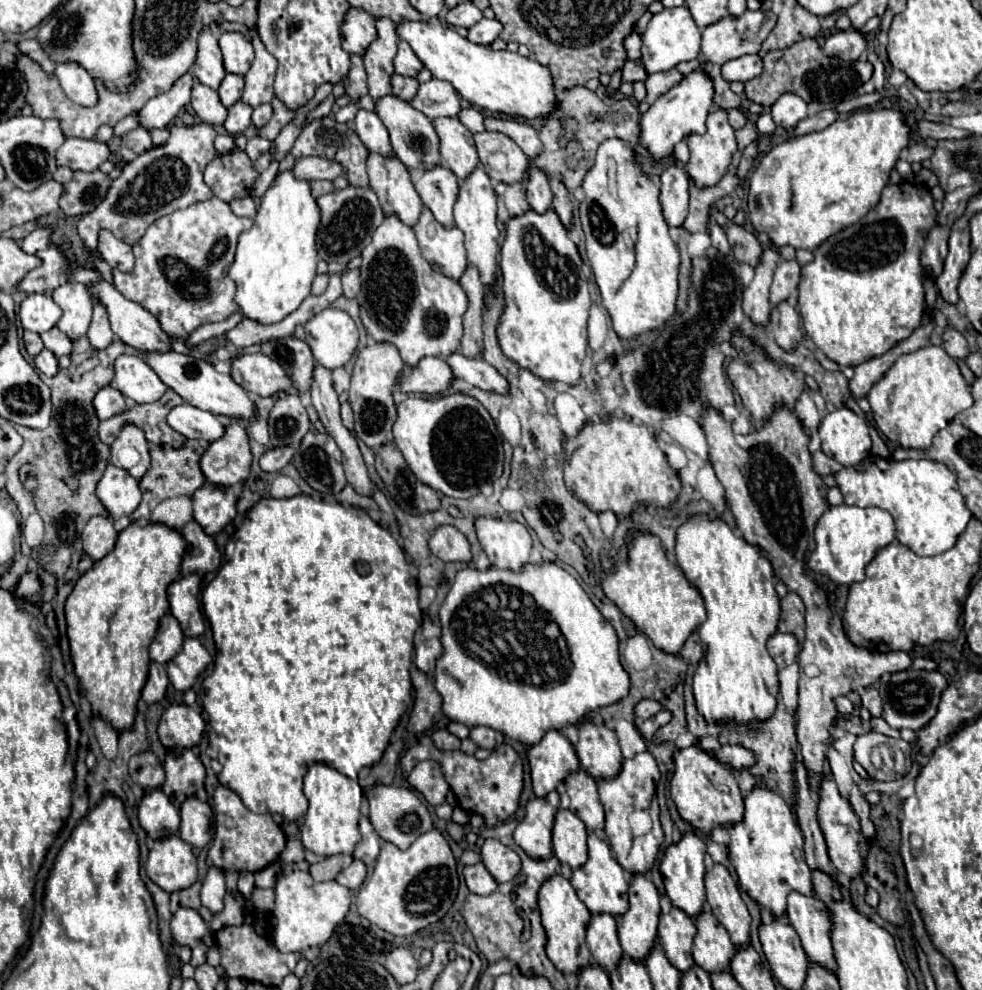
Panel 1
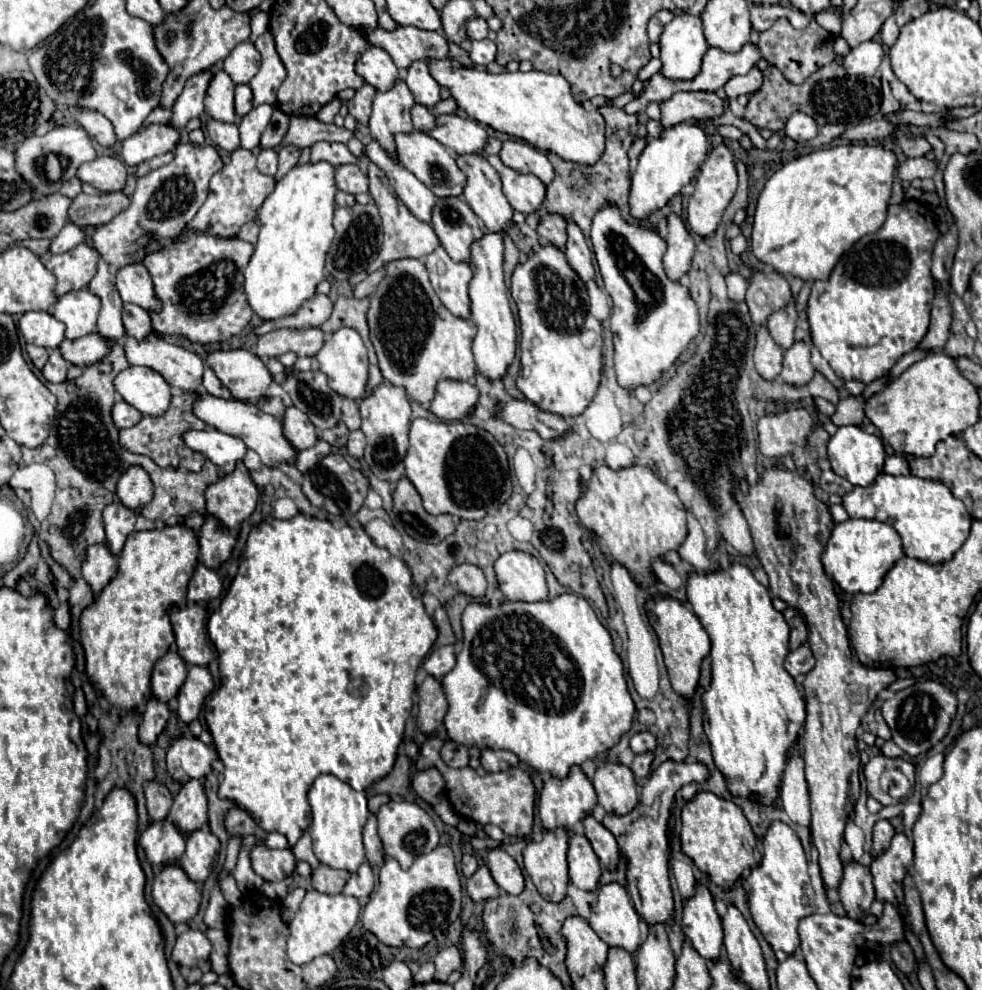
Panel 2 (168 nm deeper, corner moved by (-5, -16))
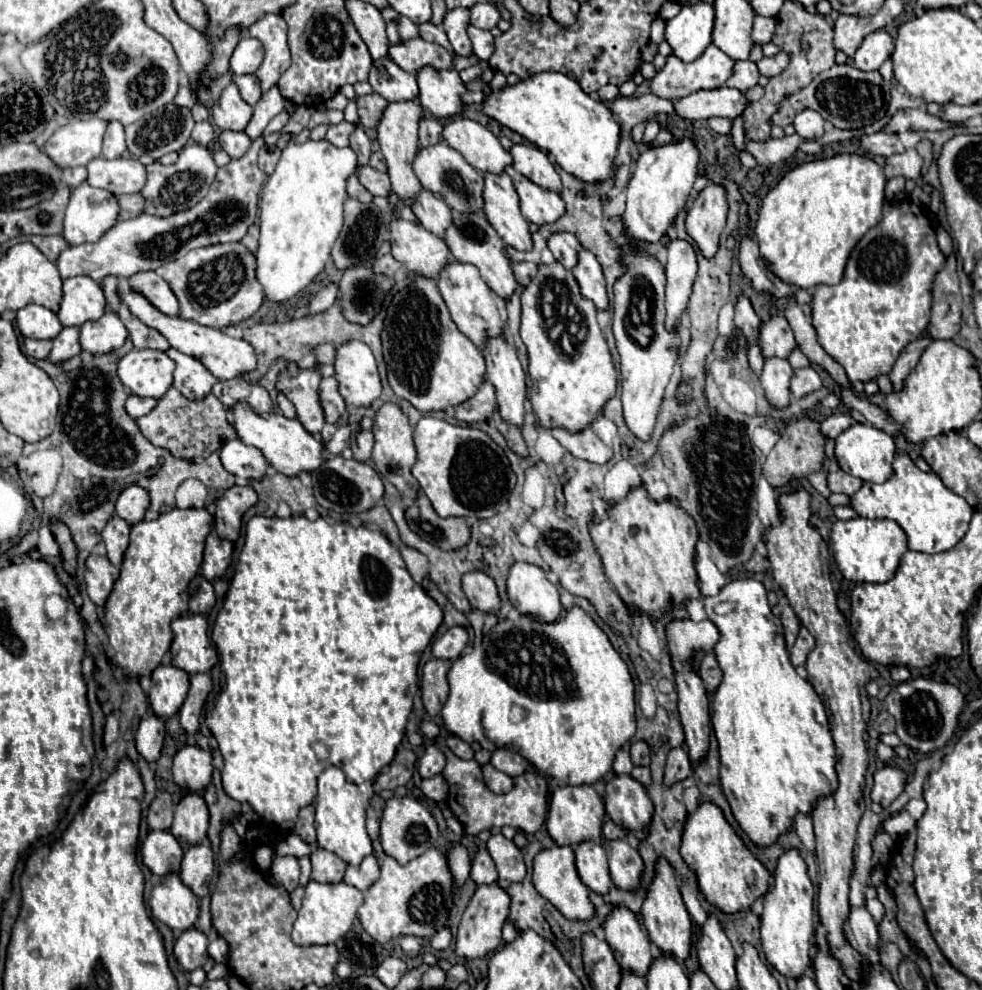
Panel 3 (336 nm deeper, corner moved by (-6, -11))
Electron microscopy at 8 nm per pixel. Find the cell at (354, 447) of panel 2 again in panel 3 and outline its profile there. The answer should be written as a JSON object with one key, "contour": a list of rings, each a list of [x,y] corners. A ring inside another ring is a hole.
{"contour":[[[361,429],[359,435],[357,435],[357,439],[355,439],[355,443],[351,445],[353,457],[357,461],[367,461],[371,457],[371,449],[373,449],[373,433]]]}

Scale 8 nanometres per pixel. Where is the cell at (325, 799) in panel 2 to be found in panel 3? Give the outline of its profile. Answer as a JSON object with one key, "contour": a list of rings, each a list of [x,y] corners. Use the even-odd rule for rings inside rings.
{"contour":[[[327,767],[319,775],[319,795],[315,803],[315,829],[317,829],[317,845],[325,851],[335,853],[349,865],[359,865],[363,857],[371,855],[371,839],[365,829],[365,795],[359,791],[355,783],[345,779],[345,773],[339,767]]]}

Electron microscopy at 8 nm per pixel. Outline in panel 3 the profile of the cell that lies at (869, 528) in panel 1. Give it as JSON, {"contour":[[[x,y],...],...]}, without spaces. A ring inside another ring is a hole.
{"contour":[[[863,519],[835,521],[831,529],[833,557],[847,581],[853,583],[885,583],[895,575],[901,555],[907,551],[905,531],[891,519]]]}

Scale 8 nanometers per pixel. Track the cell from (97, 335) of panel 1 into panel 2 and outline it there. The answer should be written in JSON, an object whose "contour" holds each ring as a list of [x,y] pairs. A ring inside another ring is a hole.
{"contour":[[[178,144],[174,150],[174,160],[162,168],[148,172],[146,176],[138,178],[136,190],[132,194],[132,204],[126,212],[118,214],[110,224],[96,228],[92,240],[94,248],[100,252],[102,260],[98,264],[98,274],[92,278],[88,290],[100,296],[102,310],[98,318],[98,332],[102,336],[118,342],[124,336],[122,326],[122,298],[116,290],[116,274],[120,268],[128,266],[130,262],[138,262],[144,256],[144,246],[150,234],[154,238],[172,238],[176,236],[198,212],[198,208],[206,202],[208,196],[208,182],[212,174],[222,168],[220,154],[214,146],[202,144]]]}

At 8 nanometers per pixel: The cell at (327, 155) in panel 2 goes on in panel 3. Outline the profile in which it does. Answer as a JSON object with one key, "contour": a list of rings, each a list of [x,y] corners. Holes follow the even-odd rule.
{"contour":[[[341,121],[337,125],[331,125],[325,139],[329,143],[333,143],[335,147],[349,147],[349,133],[355,129],[355,125],[347,123],[347,121]]]}

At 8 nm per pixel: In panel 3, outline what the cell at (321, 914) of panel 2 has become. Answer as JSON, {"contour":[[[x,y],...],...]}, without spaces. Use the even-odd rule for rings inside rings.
{"contour":[[[311,879],[305,887],[305,897],[297,921],[293,925],[293,933],[291,933],[293,943],[299,947],[309,947],[309,945],[331,945],[339,941],[351,929],[361,903],[363,903],[361,891],[351,885],[345,883],[323,885]]]}

